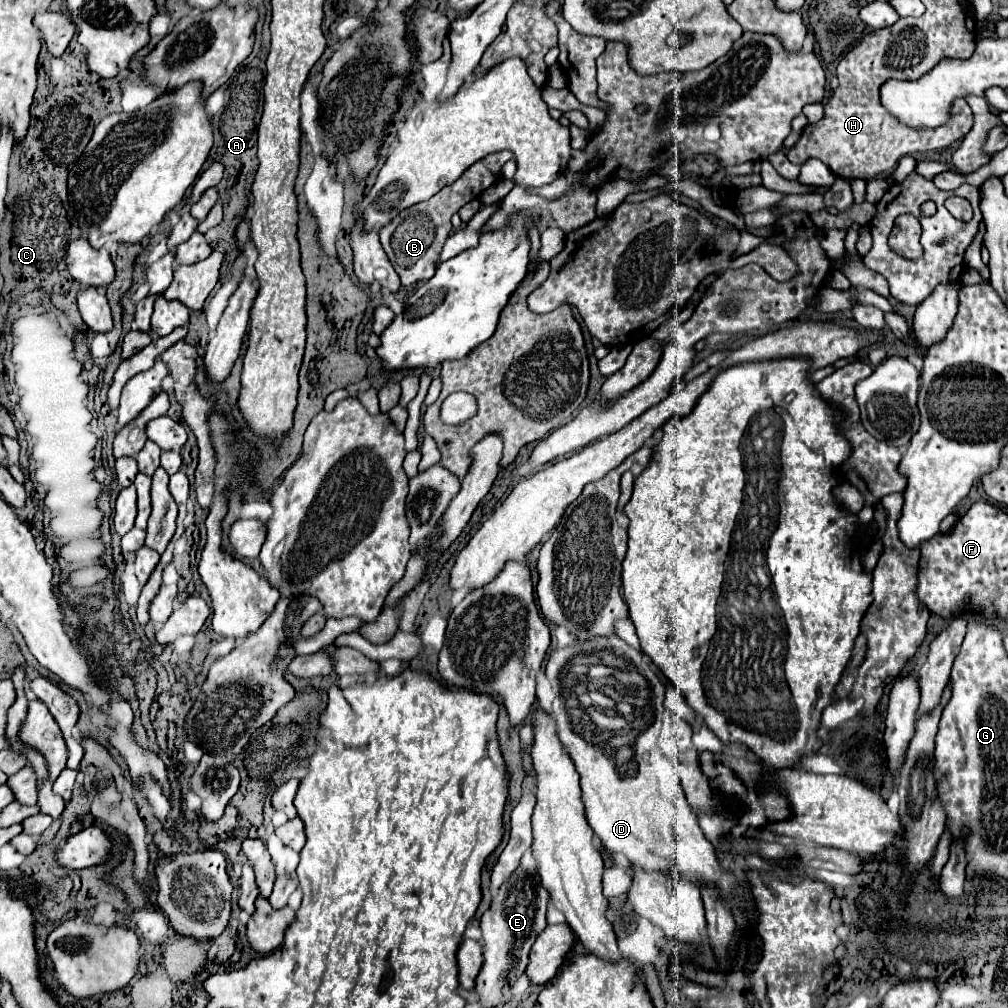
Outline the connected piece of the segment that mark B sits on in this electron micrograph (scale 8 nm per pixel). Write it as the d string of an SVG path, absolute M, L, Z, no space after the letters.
M499 151L483 157L481 161L473 163L455 183L443 187L437 195L433 195L429 201L417 203L405 213L397 215L389 225L383 225L379 231L381 245L395 267L397 275L401 277L401 285L413 285L413 283L423 283L429 281L435 273L435 261L443 249L445 239L451 233L451 215L459 211L465 203L477 199L485 189L489 189L493 183L501 179L501 167L505 161L513 159L513 153L509 151Z

